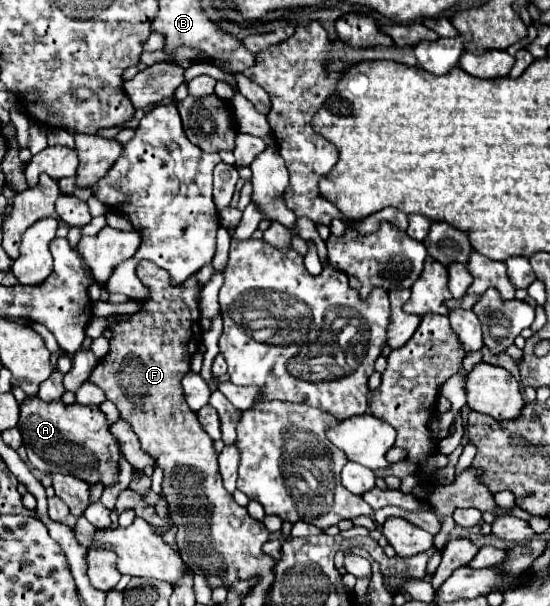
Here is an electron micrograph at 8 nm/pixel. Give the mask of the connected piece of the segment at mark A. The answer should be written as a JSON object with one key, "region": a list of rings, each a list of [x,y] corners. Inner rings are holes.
{"region":[[[28,396],[20,404],[20,432],[24,438],[24,448],[28,452],[30,464],[44,472],[44,474],[72,474],[88,484],[104,482],[104,486],[110,486],[118,480],[118,456],[120,448],[114,436],[110,434],[110,428],[106,424],[106,416],[100,412],[98,406],[92,404],[64,404],[62,400],[44,402],[38,400],[38,396]]]}

